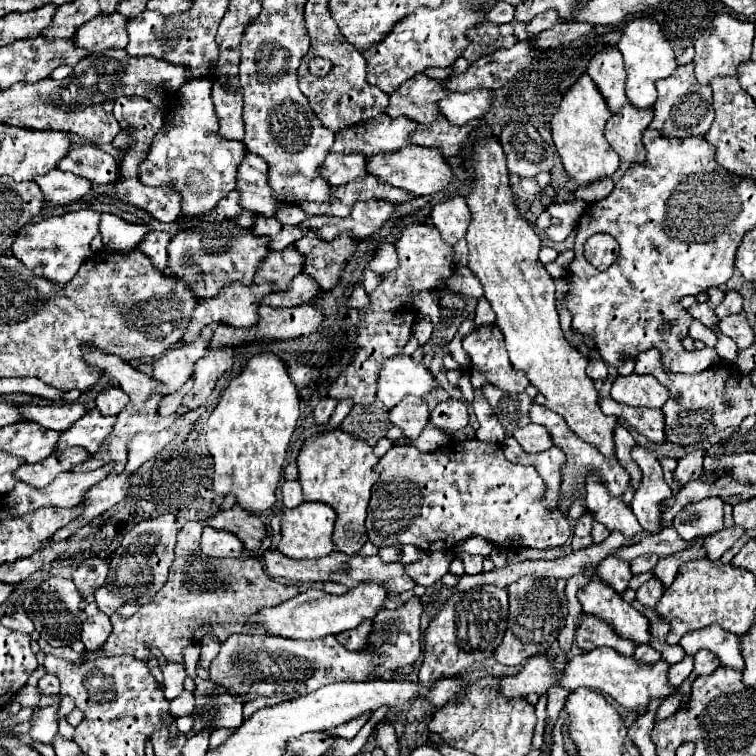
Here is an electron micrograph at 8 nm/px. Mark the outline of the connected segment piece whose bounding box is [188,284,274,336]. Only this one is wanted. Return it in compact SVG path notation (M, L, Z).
M230 284L214 298L202 300L192 314L192 324L188 332L198 336L206 326L220 322L236 328L250 328L258 318L258 308L264 296L274 292L272 284Z

